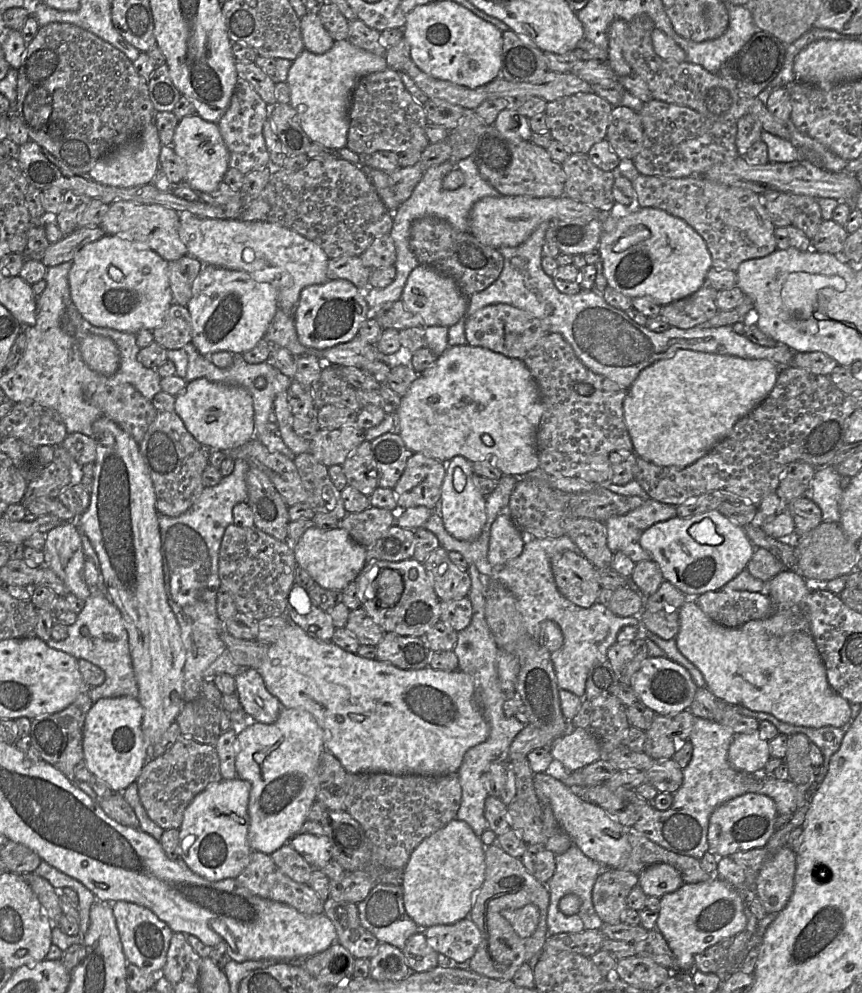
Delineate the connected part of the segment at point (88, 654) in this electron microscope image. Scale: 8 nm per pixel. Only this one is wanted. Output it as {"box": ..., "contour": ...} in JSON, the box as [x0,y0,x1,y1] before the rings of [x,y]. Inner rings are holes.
{"box":[47,591,138,703],"contour":[[[92,591],[92,595],[84,601],[85,606],[78,614],[75,623],[67,626],[67,638],[60,641],[51,638],[47,644],[77,659],[85,659],[104,671],[105,681],[101,685],[90,687],[87,691],[93,703],[101,698],[138,699],[138,685],[129,650],[128,632],[121,612],[104,591]]]}

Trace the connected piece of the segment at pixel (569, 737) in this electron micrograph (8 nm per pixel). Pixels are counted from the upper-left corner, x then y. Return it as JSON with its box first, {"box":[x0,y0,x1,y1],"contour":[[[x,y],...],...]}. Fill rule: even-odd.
{"box":[549,725,603,771],"contour":[[[569,725],[567,732],[555,739],[549,751],[569,771],[580,770],[603,759],[598,739],[590,730]]]}

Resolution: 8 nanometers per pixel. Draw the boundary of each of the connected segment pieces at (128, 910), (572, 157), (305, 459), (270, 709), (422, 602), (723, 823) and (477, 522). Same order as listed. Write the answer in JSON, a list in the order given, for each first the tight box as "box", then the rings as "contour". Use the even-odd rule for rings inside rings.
[{"box":[111,901,173,973],"contour":[[[126,901],[111,903],[123,952],[127,961],[139,968],[160,973],[167,959],[173,931],[148,908]]]},{"box":[562,153,615,211],"contour":[[[572,153],[562,163],[566,175],[564,194],[576,201],[591,205],[600,210],[610,211],[615,199],[612,193],[615,171],[603,171],[598,168],[584,153]]]},{"box":[294,452,348,519],"contour":[[[309,452],[297,454],[294,464],[301,477],[307,502],[315,513],[323,513],[343,519],[348,512],[344,508],[340,491],[328,474],[328,467],[317,461]]]},{"box":[234,668,283,723],"contour":[[[242,668],[241,672],[234,678],[235,694],[239,699],[241,708],[256,722],[274,723],[283,706],[267,690],[258,671],[254,668]]]},{"box":[355,558,440,637],"contour":[[[414,558],[398,562],[377,561],[376,566],[383,569],[392,569],[398,571],[404,583],[404,590],[400,600],[389,608],[380,607],[380,600],[377,597],[378,577],[370,580],[367,574],[374,563],[366,563],[364,568],[355,579],[359,584],[359,596],[362,596],[362,609],[367,615],[384,631],[384,633],[396,633],[401,636],[423,637],[438,621],[440,621],[440,600],[433,588],[430,578],[422,563]],[[416,569],[418,576],[412,580],[409,578],[409,572]]]},{"box":[708,793,778,857],"contour":[[[745,793],[719,805],[710,815],[708,852],[728,857],[737,851],[765,847],[776,830],[778,812],[772,798],[758,793]]]},{"box":[439,456,486,541],"contour":[[[455,456],[446,464],[446,474],[441,487],[439,513],[445,529],[458,540],[473,541],[479,537],[486,524],[485,496],[473,480],[473,464],[463,456]]]}]

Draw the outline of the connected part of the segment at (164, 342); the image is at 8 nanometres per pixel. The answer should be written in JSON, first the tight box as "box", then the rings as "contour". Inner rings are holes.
{"box":[152,304,192,349],"contour":[[[171,304],[164,323],[152,330],[154,341],[166,349],[180,349],[192,342],[192,327],[187,306]]]}

